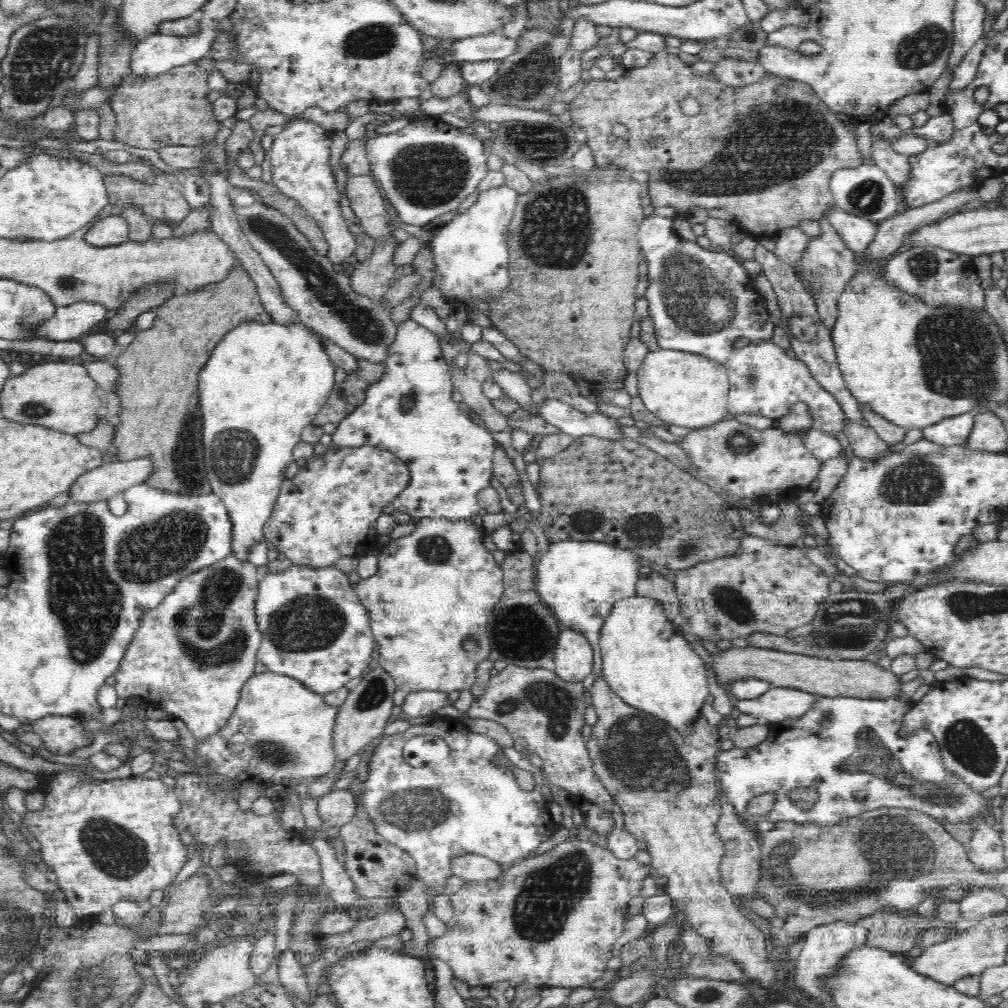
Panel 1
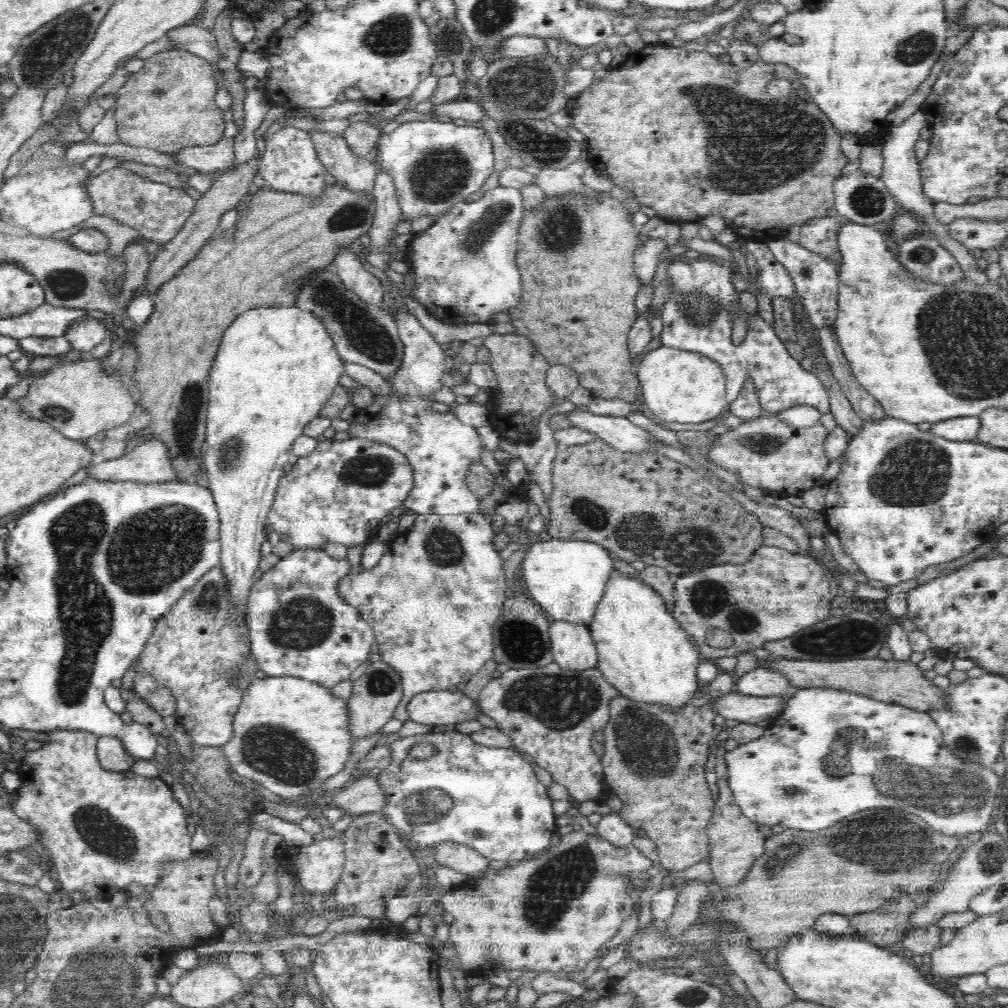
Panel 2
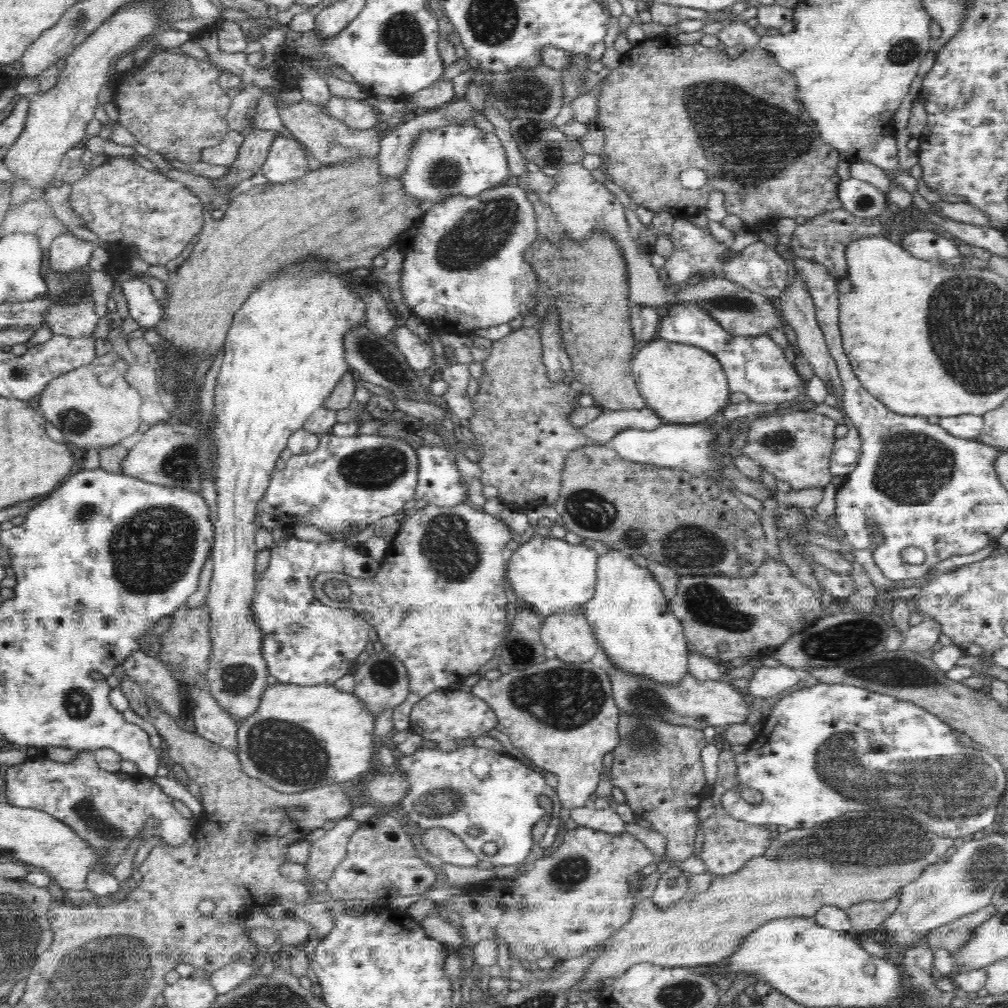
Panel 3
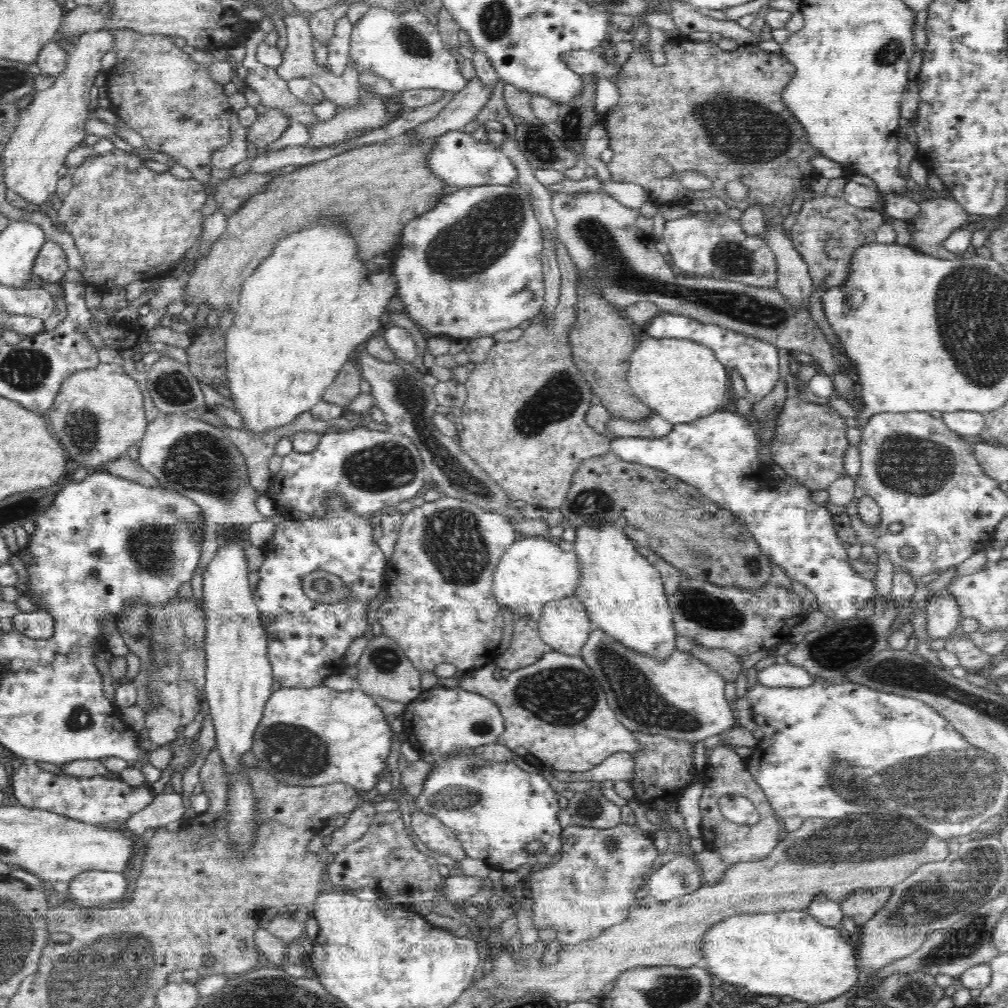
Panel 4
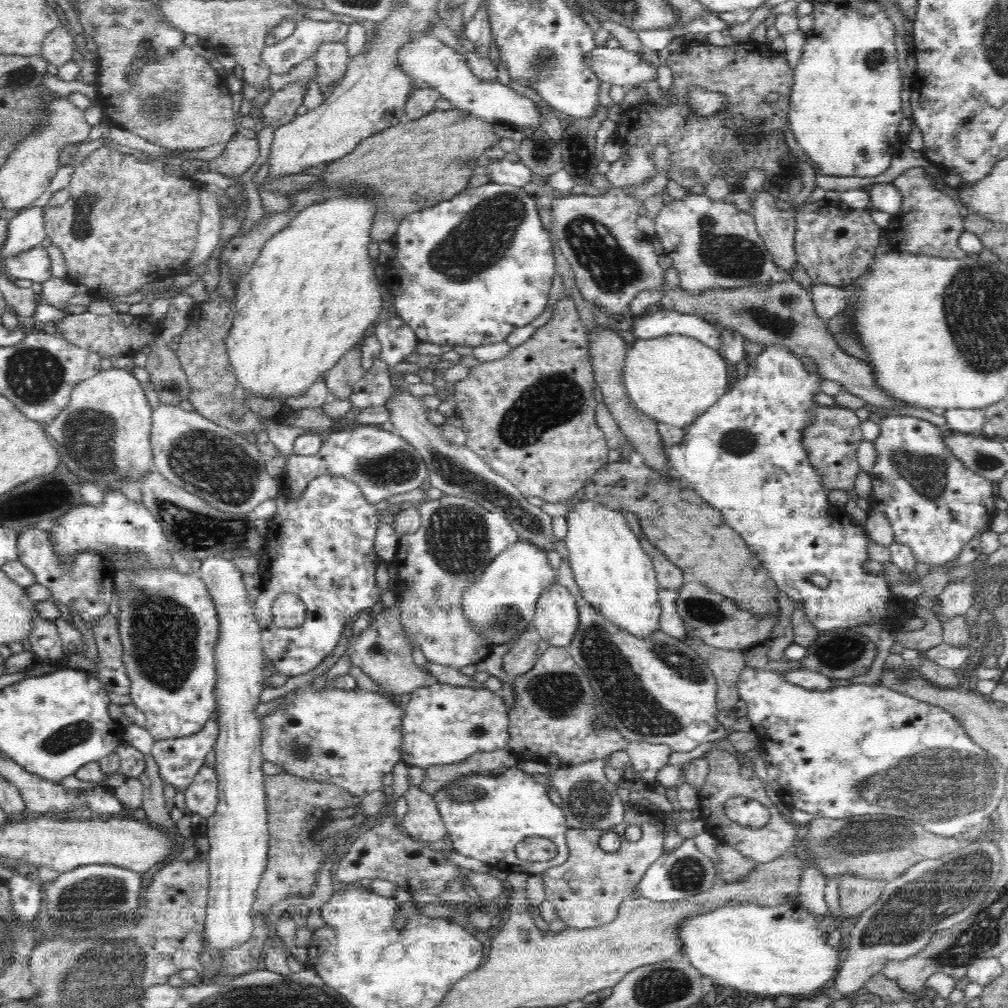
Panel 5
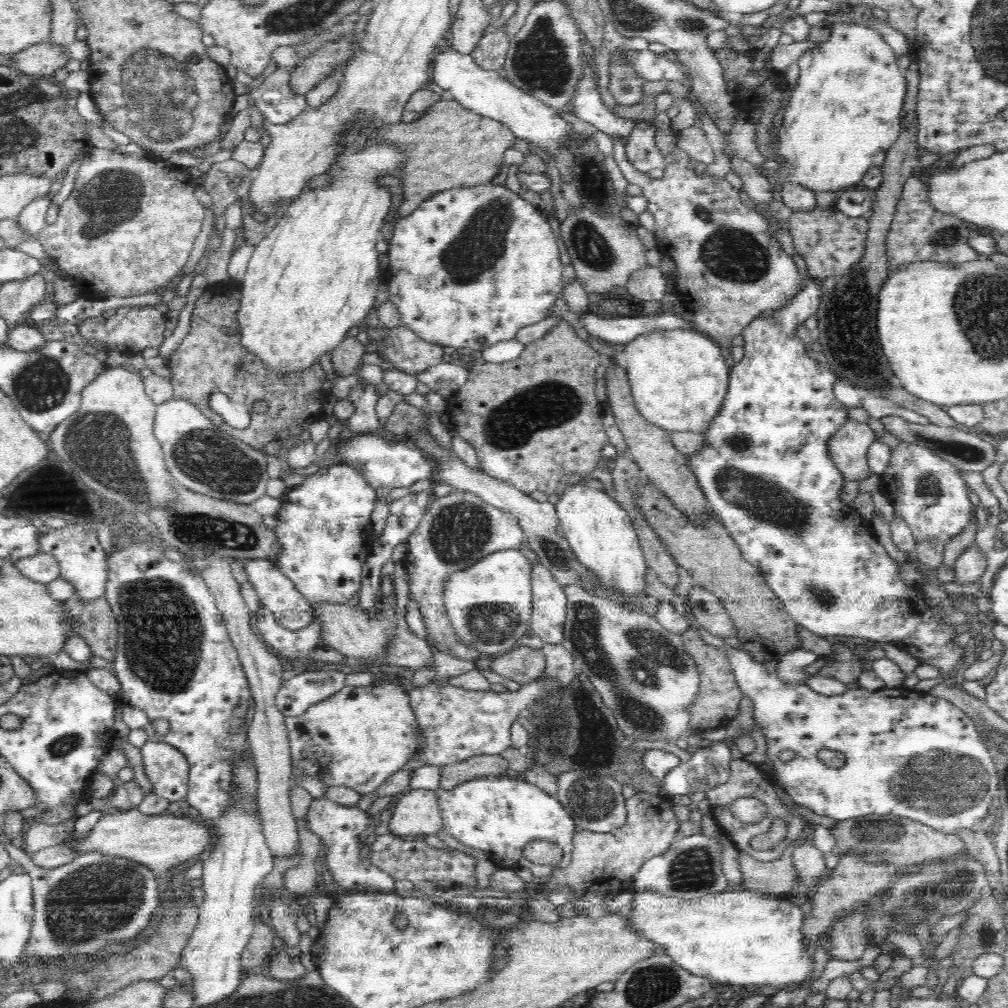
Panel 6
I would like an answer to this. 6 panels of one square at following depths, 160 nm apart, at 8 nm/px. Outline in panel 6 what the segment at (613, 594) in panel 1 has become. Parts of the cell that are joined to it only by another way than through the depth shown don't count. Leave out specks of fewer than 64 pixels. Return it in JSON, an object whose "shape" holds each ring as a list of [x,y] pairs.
{"shape":[[[519,547],[499,550],[474,566],[452,574],[444,592],[446,613],[460,643],[472,645],[482,656],[498,656],[526,636],[531,618],[532,563]]]}

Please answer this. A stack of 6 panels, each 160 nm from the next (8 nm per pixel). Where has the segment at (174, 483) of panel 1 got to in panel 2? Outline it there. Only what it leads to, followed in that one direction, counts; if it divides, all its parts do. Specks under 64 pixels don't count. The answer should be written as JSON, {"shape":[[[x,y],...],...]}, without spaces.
{"shape":[[[339,184],[324,186],[324,192],[320,196],[302,196],[301,194],[294,194],[290,192],[282,192],[272,190],[264,187],[258,189],[246,201],[246,210],[238,215],[236,220],[236,232],[232,238],[210,238],[207,244],[198,252],[194,260],[190,260],[186,266],[178,270],[178,274],[172,277],[166,284],[162,284],[155,292],[155,305],[154,314],[139,327],[138,332],[132,336],[133,345],[135,346],[136,354],[138,356],[139,371],[132,373],[131,378],[135,378],[136,386],[140,390],[140,406],[147,410],[150,414],[150,424],[146,425],[138,432],[134,432],[133,436],[136,439],[129,439],[130,446],[136,446],[142,442],[152,441],[155,438],[162,441],[166,448],[168,448],[168,455],[172,459],[172,469],[178,475],[176,481],[179,482],[193,482],[198,474],[200,474],[201,466],[203,463],[204,445],[206,438],[206,422],[207,422],[207,408],[209,401],[209,388],[208,388],[208,370],[214,362],[214,356],[218,352],[220,346],[220,336],[222,332],[236,320],[240,313],[250,310],[250,308],[260,308],[260,306],[292,306],[295,304],[295,298],[299,288],[307,279],[308,275],[321,271],[322,269],[330,268],[332,261],[336,258],[336,254],[342,250],[342,247],[349,247],[353,240],[356,238],[365,240],[366,234],[371,227],[373,216],[376,210],[376,203],[374,196],[367,196],[367,194],[360,194],[359,192],[352,192],[347,188],[342,188]]]}

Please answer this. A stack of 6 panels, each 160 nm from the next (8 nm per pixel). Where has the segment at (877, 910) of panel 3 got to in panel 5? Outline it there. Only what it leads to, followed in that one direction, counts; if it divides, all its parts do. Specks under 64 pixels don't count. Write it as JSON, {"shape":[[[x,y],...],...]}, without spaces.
{"shape":[[[846,872],[839,879],[839,905],[842,917],[860,916],[864,910],[878,901],[887,881],[874,878],[860,878]]]}

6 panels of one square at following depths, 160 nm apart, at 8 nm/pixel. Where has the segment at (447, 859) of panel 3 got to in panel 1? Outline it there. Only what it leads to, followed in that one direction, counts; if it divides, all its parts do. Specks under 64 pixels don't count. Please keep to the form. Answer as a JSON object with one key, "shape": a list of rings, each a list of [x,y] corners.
{"shape":[[[478,854],[456,856],[456,858],[452,858],[452,866],[450,867],[452,867],[452,874],[466,883],[470,881],[496,880],[504,869],[500,863]]]}

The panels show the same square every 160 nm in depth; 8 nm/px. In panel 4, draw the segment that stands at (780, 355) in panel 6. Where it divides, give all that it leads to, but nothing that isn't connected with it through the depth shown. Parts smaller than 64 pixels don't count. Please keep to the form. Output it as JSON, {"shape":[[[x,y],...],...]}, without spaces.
{"shape":[[[716,410],[716,412],[712,412],[712,414],[708,414],[708,416],[702,416],[702,418],[698,418],[698,420],[694,420],[692,422],[684,423],[684,424],[675,424],[674,428],[672,428],[670,434],[665,434],[660,438],[638,438],[638,437],[628,437],[628,438],[620,438],[614,437],[611,440],[611,451],[614,452],[617,457],[621,460],[637,463],[642,466],[650,466],[652,469],[659,469],[668,472],[671,476],[694,486],[702,495],[708,497],[712,502],[718,504],[721,508],[732,512],[735,515],[735,518],[739,519],[739,522],[746,528],[750,533],[752,533],[752,537],[756,539],[758,545],[760,545],[760,549],[762,549],[762,553],[768,557],[768,560],[773,560],[773,562],[778,565],[778,567],[784,569],[786,571],[786,575],[795,582],[799,582],[803,586],[806,586],[816,597],[818,601],[818,610],[824,612],[829,621],[838,620],[846,620],[856,616],[856,613],[861,608],[864,608],[870,599],[874,599],[876,597],[876,587],[874,587],[874,582],[870,580],[866,580],[866,578],[862,578],[862,576],[858,575],[852,567],[848,564],[848,555],[847,555],[847,547],[845,542],[843,542],[843,538],[836,535],[836,530],[834,529],[833,516],[830,514],[828,509],[825,508],[824,505],[818,505],[817,502],[814,502],[810,498],[810,490],[806,489],[806,487],[796,483],[796,479],[792,479],[792,477],[786,477],[784,480],[774,480],[769,475],[770,468],[774,462],[771,462],[769,465],[766,465],[762,461],[762,456],[759,454],[760,448],[763,446],[761,441],[764,441],[765,446],[770,448],[770,444],[772,444],[772,439],[775,437],[775,424],[777,421],[777,416],[770,420],[765,425],[765,432],[763,433],[764,440],[758,440],[758,423],[753,416],[750,415],[750,419],[746,419],[743,415],[740,415],[737,411],[722,411]]]}

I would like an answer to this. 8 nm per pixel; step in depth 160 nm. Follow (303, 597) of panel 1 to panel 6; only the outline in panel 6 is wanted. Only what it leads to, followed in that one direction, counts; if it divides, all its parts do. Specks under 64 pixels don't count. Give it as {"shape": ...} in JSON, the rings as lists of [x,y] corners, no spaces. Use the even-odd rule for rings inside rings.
{"shape":[[[334,465],[330,467],[320,466],[320,470],[315,474],[309,476],[307,480],[304,480],[300,486],[294,486],[288,493],[286,493],[281,498],[282,508],[278,510],[276,517],[273,522],[276,525],[275,533],[277,536],[277,541],[282,545],[282,550],[277,558],[274,560],[277,569],[287,576],[291,582],[296,586],[298,592],[300,592],[304,599],[308,603],[318,604],[318,603],[332,603],[332,604],[356,604],[359,591],[361,590],[362,579],[362,568],[367,562],[368,554],[370,554],[370,537],[371,537],[371,517],[374,508],[376,507],[376,489],[372,489],[364,477],[358,473],[355,469],[346,465]],[[260,604],[253,614],[254,634],[265,643],[267,648],[278,657],[294,662],[299,668],[300,662],[310,659],[310,652],[323,648],[322,625],[315,616],[310,625],[302,630],[291,631],[278,626],[274,613]]]}

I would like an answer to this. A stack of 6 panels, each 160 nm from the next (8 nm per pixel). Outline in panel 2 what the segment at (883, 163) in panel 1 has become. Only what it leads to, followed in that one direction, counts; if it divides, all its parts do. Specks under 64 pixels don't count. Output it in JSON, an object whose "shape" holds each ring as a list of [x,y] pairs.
{"shape":[[[920,109],[910,118],[906,118],[900,126],[890,125],[887,132],[883,134],[882,158],[884,159],[883,171],[881,179],[886,183],[888,190],[896,197],[899,206],[904,206],[906,211],[912,212],[920,219],[925,232],[931,234],[941,246],[948,250],[954,258],[959,262],[965,278],[969,278],[972,282],[984,286],[989,282],[988,276],[979,267],[971,252],[968,252],[966,247],[954,240],[948,234],[946,224],[940,222],[934,216],[935,206],[932,201],[923,193],[922,179],[920,174],[919,159],[915,155],[916,142],[920,140],[920,130],[927,126],[925,113]]]}

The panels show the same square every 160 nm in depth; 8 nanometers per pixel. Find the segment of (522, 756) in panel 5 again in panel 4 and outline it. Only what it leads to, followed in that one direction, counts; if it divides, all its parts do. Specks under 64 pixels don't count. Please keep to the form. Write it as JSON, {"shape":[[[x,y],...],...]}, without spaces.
{"shape":[[[552,650],[544,654],[538,662],[510,671],[509,676],[500,680],[494,677],[494,668],[491,663],[475,669],[472,676],[459,679],[459,686],[468,692],[489,698],[499,706],[505,720],[505,730],[497,742],[507,746],[514,754],[530,758],[550,771],[586,772],[616,752],[632,754],[641,749],[633,732],[620,724],[610,706],[606,704],[606,693],[602,690],[600,681],[580,655],[568,656]]]}

